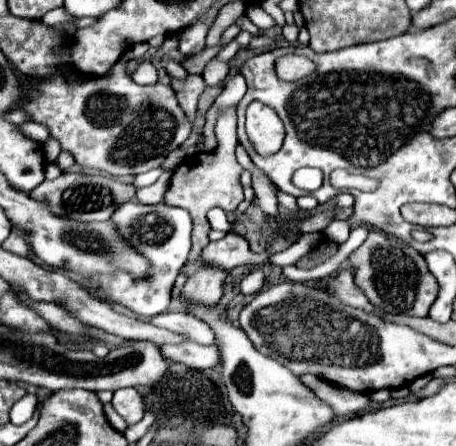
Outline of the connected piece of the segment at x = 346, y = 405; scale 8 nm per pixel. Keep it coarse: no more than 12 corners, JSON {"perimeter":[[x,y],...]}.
{"perimeter":[[302,375],[300,381],[338,417],[360,413],[366,393]]}

